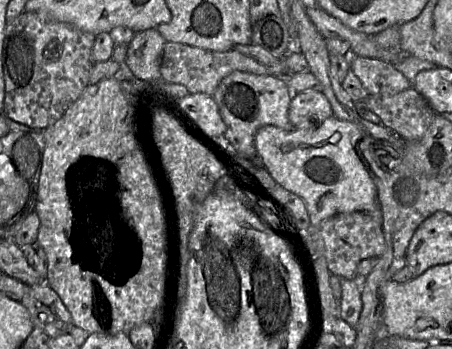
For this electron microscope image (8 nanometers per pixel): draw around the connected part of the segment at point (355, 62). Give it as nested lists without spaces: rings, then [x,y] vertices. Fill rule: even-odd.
[[[350,56],[350,69],[369,95],[394,95],[411,88],[409,80],[394,65],[379,59]]]

